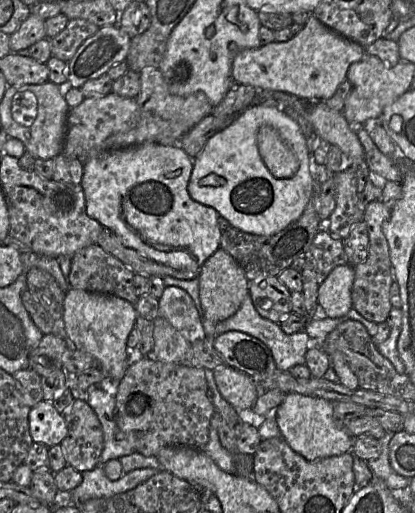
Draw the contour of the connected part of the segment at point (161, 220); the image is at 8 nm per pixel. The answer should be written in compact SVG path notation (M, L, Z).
M144 143L137 146L108 150L83 162L80 182L85 196L86 212L104 229L114 233L127 247L165 265L200 269L220 248L219 213L212 207L191 198L187 186L193 169L193 158L179 146Z

